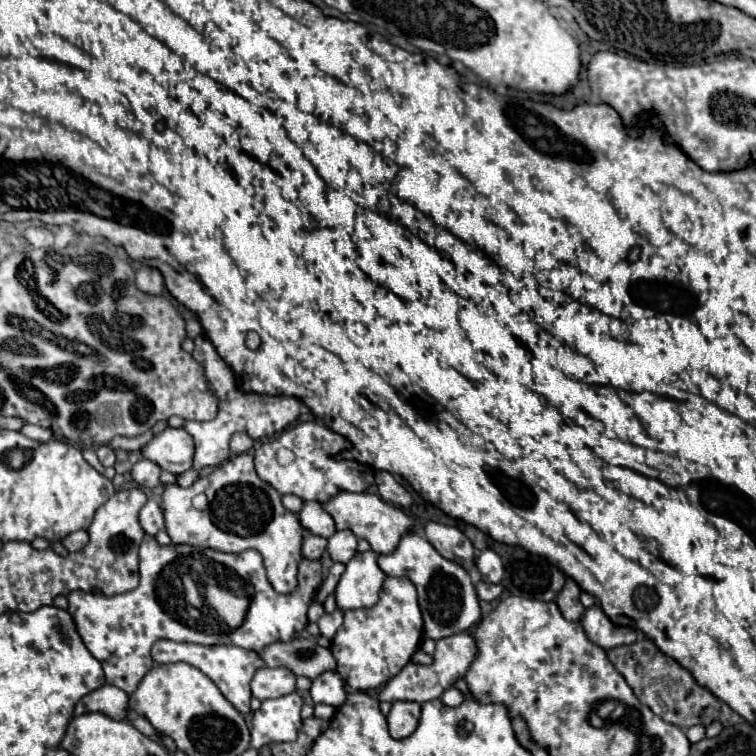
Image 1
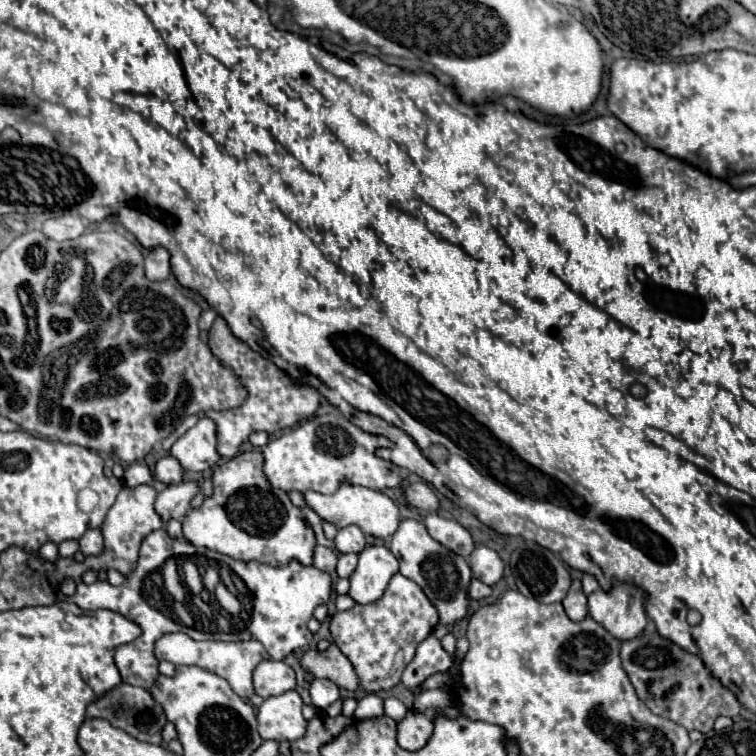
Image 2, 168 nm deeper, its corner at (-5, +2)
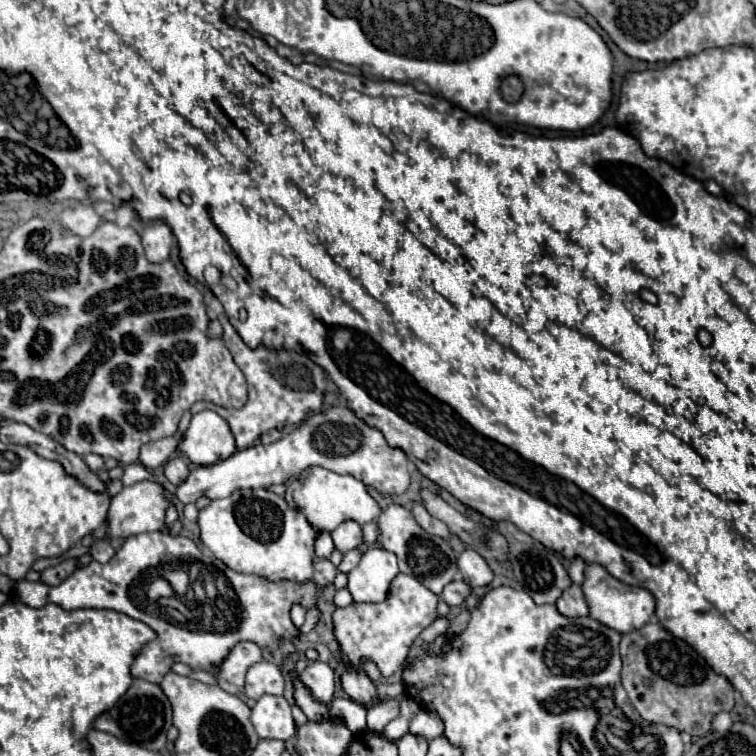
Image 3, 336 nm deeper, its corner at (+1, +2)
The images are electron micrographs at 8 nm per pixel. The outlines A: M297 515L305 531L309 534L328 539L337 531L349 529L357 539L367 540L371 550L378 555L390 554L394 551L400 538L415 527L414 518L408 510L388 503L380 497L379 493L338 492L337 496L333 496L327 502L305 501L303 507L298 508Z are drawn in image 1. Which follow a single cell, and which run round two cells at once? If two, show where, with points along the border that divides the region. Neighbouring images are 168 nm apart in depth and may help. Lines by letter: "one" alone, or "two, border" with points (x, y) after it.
A: two, border (321, 503), (321, 507), (333, 521), (336, 531)

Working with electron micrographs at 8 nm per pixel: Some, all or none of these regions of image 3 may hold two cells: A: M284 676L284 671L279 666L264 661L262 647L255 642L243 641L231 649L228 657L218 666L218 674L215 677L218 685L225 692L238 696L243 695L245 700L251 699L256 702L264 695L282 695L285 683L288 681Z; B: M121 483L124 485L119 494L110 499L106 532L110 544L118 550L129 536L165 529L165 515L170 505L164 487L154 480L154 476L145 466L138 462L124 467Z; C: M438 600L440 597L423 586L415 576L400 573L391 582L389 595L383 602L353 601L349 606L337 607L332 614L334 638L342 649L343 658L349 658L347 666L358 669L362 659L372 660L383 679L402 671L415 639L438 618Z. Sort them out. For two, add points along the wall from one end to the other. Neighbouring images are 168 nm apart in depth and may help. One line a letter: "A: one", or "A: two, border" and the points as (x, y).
A: two, border (263, 661), (253, 663), (246, 670), (243, 694)
B: two, border (153, 480), (143, 479), (129, 485), (124, 485)
C: one

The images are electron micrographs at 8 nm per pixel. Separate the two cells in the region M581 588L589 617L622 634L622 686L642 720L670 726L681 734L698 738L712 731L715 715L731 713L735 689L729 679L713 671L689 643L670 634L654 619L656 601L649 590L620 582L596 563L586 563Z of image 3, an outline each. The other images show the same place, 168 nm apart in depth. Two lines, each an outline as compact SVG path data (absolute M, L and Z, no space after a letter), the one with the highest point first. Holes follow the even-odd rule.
M586 563L581 585L589 608L589 617L621 634L639 630L656 615L655 597L646 588L631 586L611 576L601 564Z
M652 620L634 632L622 634L620 641L620 658L622 660L622 686L633 707L648 723L661 724L675 728L681 734L689 734L692 738L706 736L712 731L714 716L720 712L731 713L734 708L735 689L729 679L717 674L708 662L697 653L689 643L670 634L665 627Z

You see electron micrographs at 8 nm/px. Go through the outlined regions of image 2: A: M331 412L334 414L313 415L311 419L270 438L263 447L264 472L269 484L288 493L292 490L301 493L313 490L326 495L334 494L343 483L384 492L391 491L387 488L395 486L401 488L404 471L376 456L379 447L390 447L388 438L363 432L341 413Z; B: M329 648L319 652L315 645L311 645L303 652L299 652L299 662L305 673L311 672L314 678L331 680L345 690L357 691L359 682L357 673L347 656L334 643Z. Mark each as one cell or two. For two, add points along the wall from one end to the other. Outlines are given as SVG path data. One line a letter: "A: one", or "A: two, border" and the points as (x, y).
A: one
B: one

